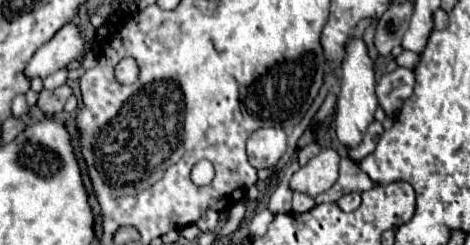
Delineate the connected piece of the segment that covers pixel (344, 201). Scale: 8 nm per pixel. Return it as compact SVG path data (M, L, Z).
M348 193L348 195L342 195L338 199L338 205L340 205L342 211L354 211L354 209L360 207L360 201L362 201L360 193Z

